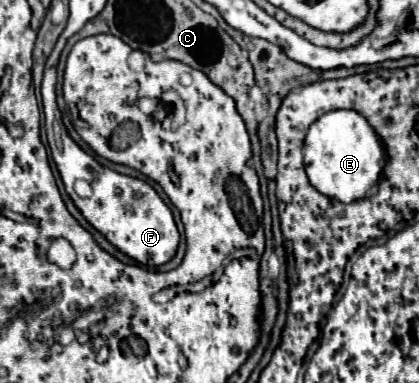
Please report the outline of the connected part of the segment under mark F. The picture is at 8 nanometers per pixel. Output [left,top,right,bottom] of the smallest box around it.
[52,134,180,267]

